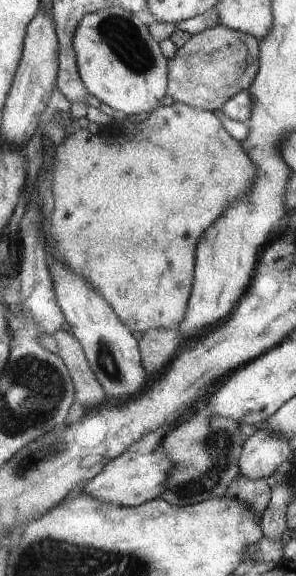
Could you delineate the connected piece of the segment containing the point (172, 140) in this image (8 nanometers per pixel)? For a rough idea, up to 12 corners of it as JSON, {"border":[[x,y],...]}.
{"border":[[174,102],[56,149],[50,251],[184,327],[256,163]]}

